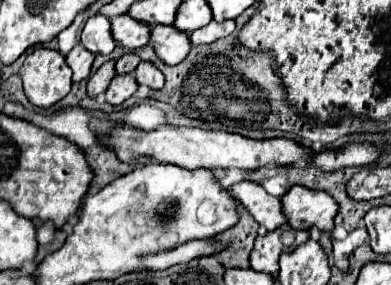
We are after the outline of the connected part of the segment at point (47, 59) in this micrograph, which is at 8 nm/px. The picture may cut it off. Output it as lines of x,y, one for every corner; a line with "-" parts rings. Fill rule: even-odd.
36,48
20,70
24,92
34,106
50,108
70,92
72,70
58,50

